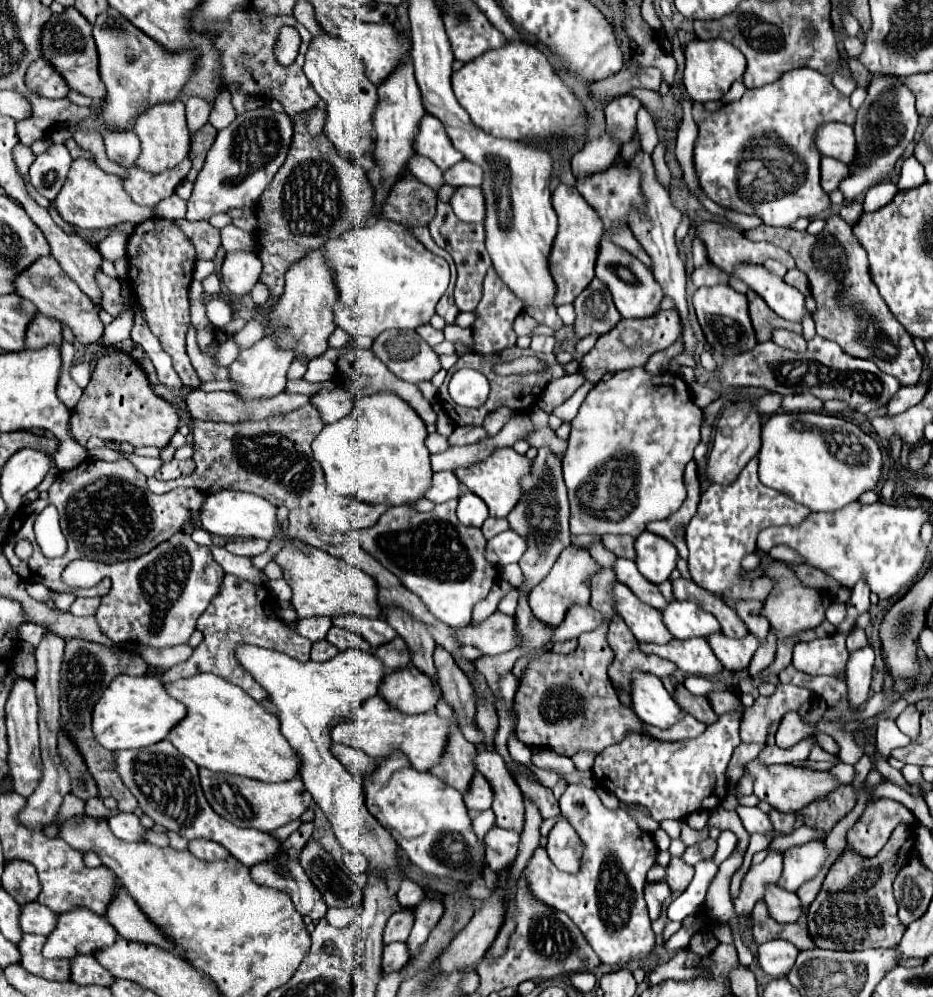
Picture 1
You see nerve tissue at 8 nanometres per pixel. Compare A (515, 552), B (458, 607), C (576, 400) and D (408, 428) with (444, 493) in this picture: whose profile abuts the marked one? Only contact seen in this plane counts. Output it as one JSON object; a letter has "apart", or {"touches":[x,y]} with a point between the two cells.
{"A":"apart","B":{"touches":[447,500]},"C":"apart","D":{"touches":[431,484]}}

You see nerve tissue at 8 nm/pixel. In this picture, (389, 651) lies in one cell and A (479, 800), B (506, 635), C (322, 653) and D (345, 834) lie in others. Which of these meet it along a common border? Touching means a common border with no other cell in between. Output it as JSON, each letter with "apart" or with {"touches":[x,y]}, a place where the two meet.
{"A":"apart","B":"apart","C":"apart","D":{"touches":[379,660]}}

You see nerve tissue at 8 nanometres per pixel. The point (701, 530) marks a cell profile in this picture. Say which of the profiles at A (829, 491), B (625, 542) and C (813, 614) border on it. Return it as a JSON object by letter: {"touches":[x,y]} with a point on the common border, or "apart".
{"A":{"touches":[779,490]},"B":"apart","C":{"touches":[770,592]}}

